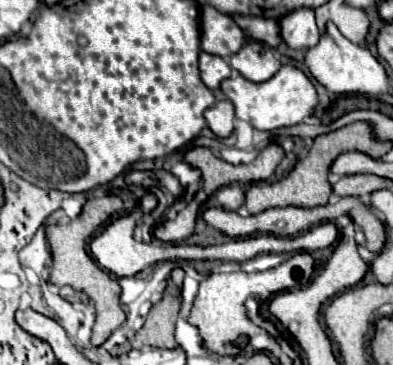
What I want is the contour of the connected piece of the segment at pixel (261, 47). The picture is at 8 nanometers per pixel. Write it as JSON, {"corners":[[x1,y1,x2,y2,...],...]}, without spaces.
{"corners":[[248,42,240,52,230,56,230,68,240,72,250,82,266,82,280,70,280,62,272,50,260,42]]}

